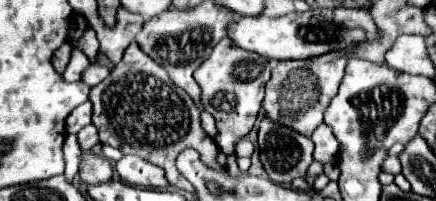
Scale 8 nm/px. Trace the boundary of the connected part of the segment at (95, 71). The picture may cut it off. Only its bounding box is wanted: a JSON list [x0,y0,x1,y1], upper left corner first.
[82,65,110,87]

